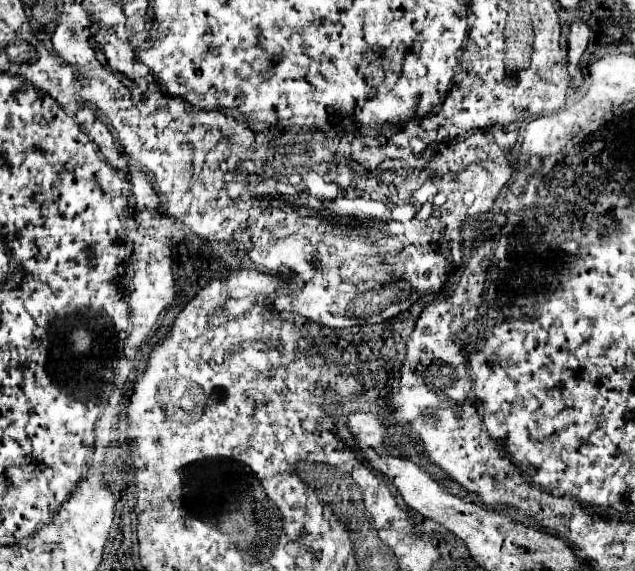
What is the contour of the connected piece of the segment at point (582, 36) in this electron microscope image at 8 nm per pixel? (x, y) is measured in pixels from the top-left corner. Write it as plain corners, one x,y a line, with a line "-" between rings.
575,20
569,24
569,30
567,30
567,44
569,44
567,62
569,62
569,72
575,80
573,86
579,86
579,82
581,82
581,72
577,70
577,64
579,64
579,60
587,48
589,36
591,36
591,30
583,20

